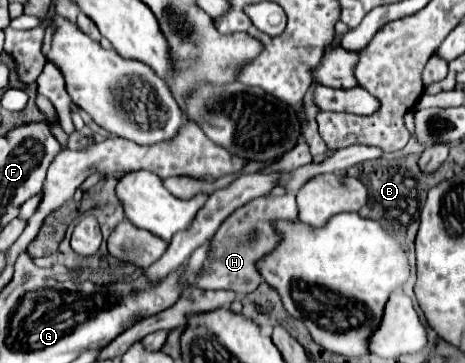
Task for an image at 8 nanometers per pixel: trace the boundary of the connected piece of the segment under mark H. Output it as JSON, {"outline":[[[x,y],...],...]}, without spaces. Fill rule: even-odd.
{"outline":[[[283,194],[283,196],[261,196],[257,200],[251,200],[249,204],[241,206],[233,216],[221,224],[221,228],[215,232],[211,240],[211,252],[201,271],[201,288],[203,290],[233,290],[239,296],[245,296],[253,292],[261,284],[261,274],[257,270],[257,262],[271,254],[281,244],[281,232],[271,226],[279,220],[297,220],[297,202],[295,194]]]}

